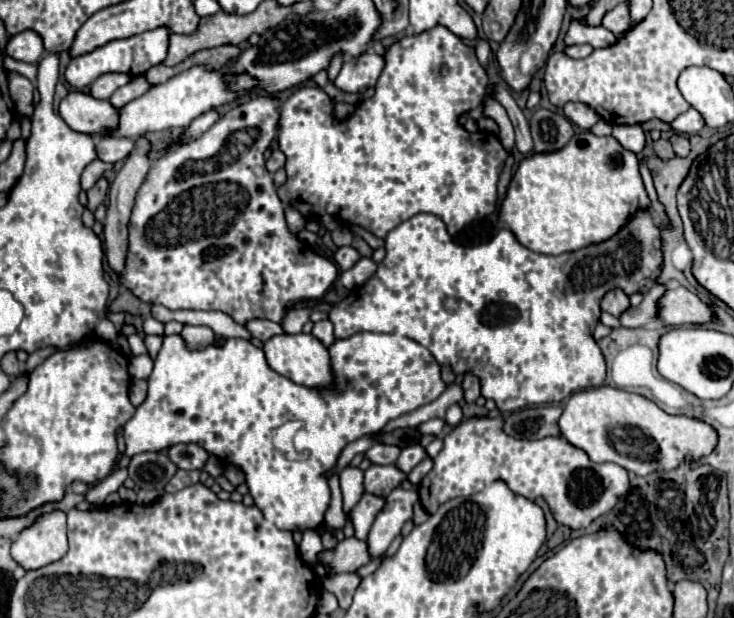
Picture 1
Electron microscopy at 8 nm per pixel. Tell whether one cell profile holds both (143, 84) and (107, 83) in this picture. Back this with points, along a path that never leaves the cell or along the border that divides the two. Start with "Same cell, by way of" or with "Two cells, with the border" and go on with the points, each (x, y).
Two cells, with the border (109, 100), (112, 97), (112, 94), (115, 94), (116, 90), (119, 90), (122, 86), (128, 84), (128, 82), (131, 80), (131, 77)

